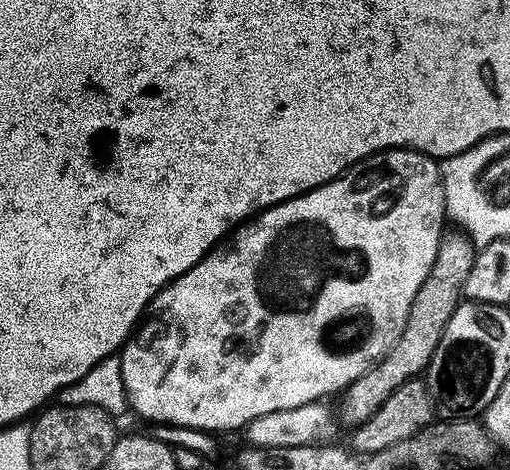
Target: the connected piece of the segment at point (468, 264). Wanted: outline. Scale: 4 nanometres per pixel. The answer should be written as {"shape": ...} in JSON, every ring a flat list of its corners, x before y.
{"shape":[[458,228,444,229,443,237,439,239,437,260,433,260,433,268,429,272,429,276,425,276,425,284,421,284,421,288,417,288,417,296,413,296,413,304,409,308,409,316,405,320,403,335,391,345,390,352,380,362,375,363,373,369,365,372,365,376,353,380,353,384,349,384,347,389,342,391,343,403,340,404,339,410,337,406,338,417,340,414,345,421,351,422,350,424,365,421,369,416,373,416,373,412,377,412,377,408,381,408,381,404,385,404,387,397,393,392,397,392,397,388,401,388,401,384,412,381,416,376,422,375,426,371,427,366,433,360,433,352,437,352,441,332,445,328,445,324,449,324,449,316,453,316,459,303,464,301,465,279,468,278,469,271,473,268,476,253,475,243,462,230]]}

